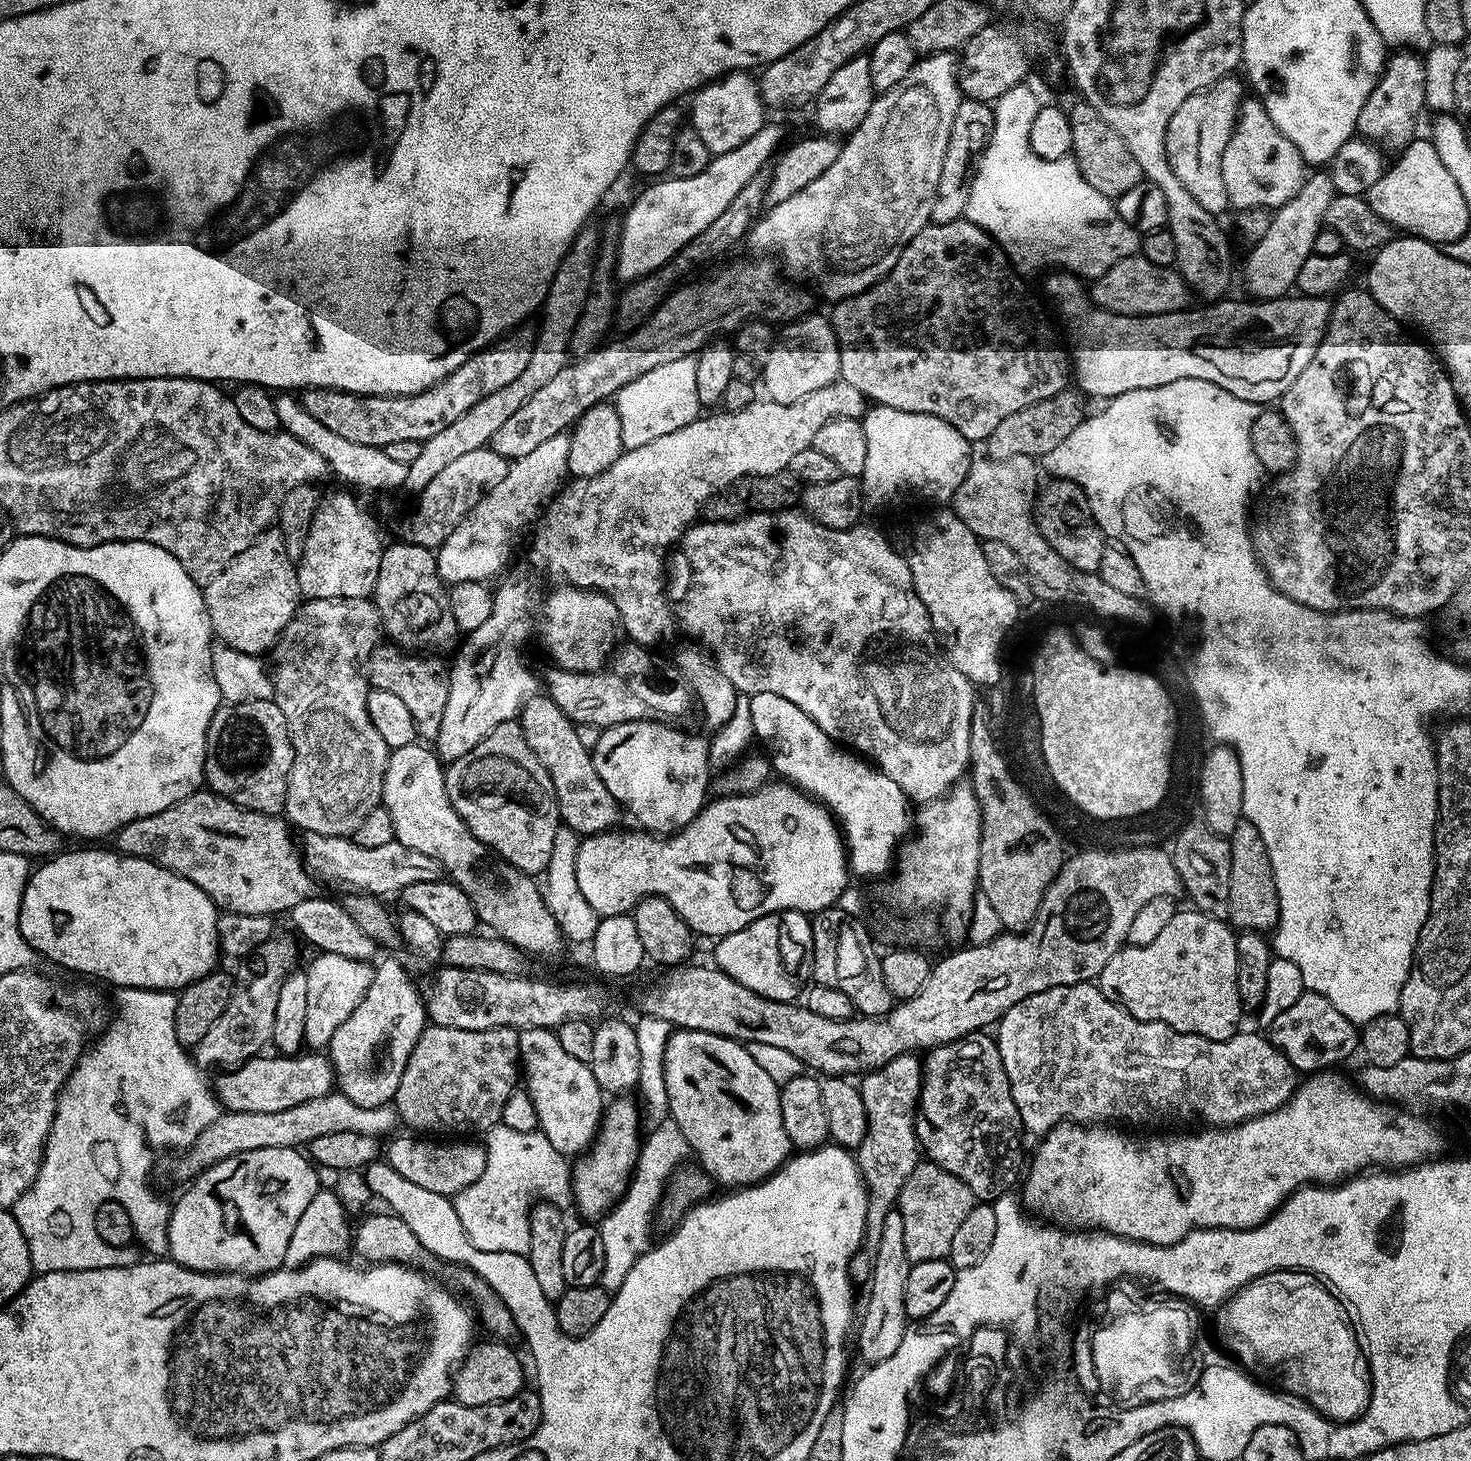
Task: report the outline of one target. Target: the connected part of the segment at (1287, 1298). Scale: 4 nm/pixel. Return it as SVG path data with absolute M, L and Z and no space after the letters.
M1268 1272L1249 1282L1245 1288L1239 1288L1215 1309L1214 1336L1248 1370L1255 1366L1256 1356L1263 1354L1264 1340L1268 1340L1270 1367L1277 1368L1280 1372L1289 1372L1300 1383L1300 1388L1306 1395L1316 1396L1310 1401L1311 1407L1319 1410L1329 1420L1351 1422L1360 1419L1368 1411L1368 1404L1372 1401L1372 1370L1368 1366L1368 1358L1349 1309L1337 1293L1336 1297L1330 1289L1323 1286L1328 1287L1322 1283L1321 1277L1310 1272Z

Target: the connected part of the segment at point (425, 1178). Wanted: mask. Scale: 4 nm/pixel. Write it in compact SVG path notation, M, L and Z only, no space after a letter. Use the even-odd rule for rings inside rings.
M416 1134L397 1135L386 1146L386 1162L398 1171L402 1178L415 1182L418 1186L436 1194L453 1197L482 1176L485 1170L486 1156L481 1143L476 1142L436 1142L434 1138L425 1138Z

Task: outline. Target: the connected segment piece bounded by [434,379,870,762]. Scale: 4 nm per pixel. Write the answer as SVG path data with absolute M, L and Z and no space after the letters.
M842 379L830 386L822 386L822 390L814 390L814 394L806 394L806 398L798 402L779 404L767 398L757 398L745 409L737 412L720 410L715 414L701 415L699 420L682 426L682 430L662 434L662 438L654 438L654 442L646 442L646 446L627 449L610 470L589 480L576 480L573 488L565 487L548 506L540 536L532 540L528 558L535 570L518 572L495 589L490 616L482 626L463 637L455 653L456 662L450 666L446 710L442 713L442 726L438 726L434 741L436 755L441 761L451 762L462 758L462 754L470 754L470 750L474 750L474 746L478 746L478 742L482 742L482 738L494 730L494 726L516 720L524 709L524 703L541 691L541 677L539 680L535 670L528 665L526 644L532 632L534 634L534 609L537 611L542 602L540 582L544 574L560 580L559 583L588 588L610 597L614 606L618 606L627 635L629 632L637 645L660 646L656 644L666 643L675 634L676 628L678 632L674 608L672 612L672 604L664 593L664 587L668 584L664 577L668 547L675 540L676 543L683 541L685 532L701 519L706 506L741 478L778 474L787 470L794 454L812 447L814 434L818 434L826 422L838 418L860 420L869 407L868 397Z

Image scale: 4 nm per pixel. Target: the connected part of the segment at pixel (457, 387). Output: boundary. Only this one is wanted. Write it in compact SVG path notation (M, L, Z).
M517 326L496 343L475 352L458 366L458 370L454 370L454 374L413 396L359 396L333 388L309 388L303 393L302 403L316 421L322 422L339 437L359 445L385 449L390 442L425 441L446 430L450 422L458 422L458 418L462 418L470 406L478 406L486 394L494 394L494 390L502 390L502 386L514 382L530 363L535 345L536 332L528 326Z

